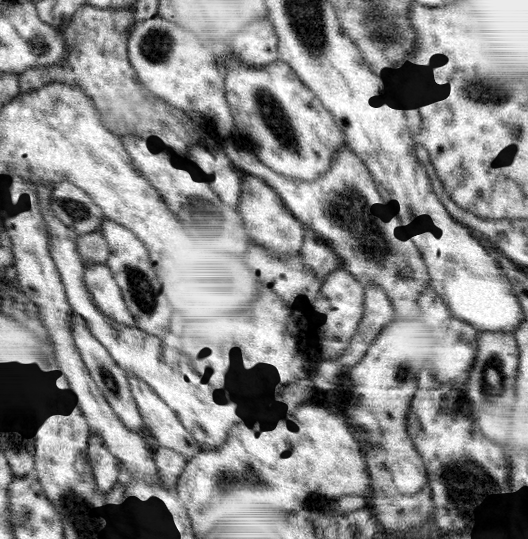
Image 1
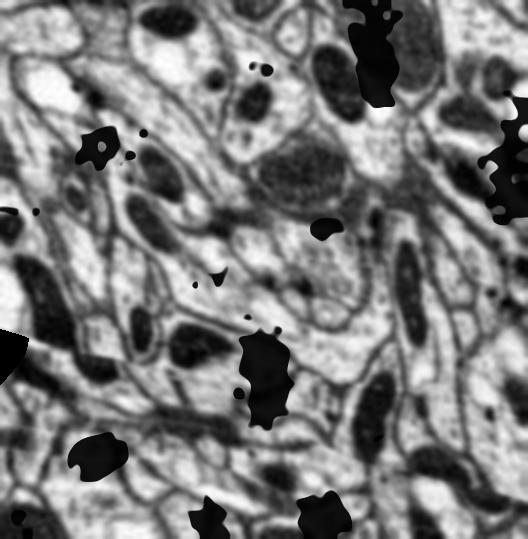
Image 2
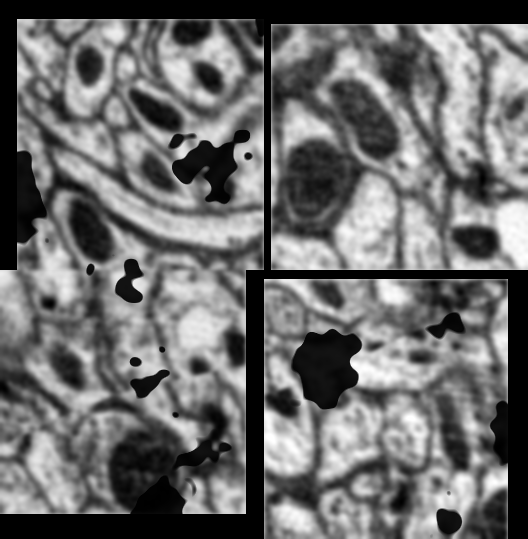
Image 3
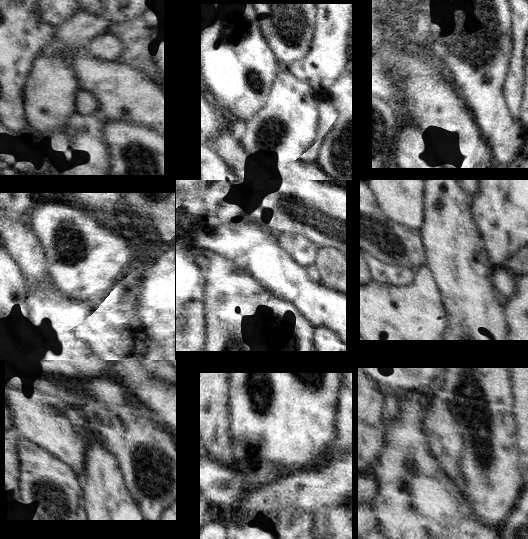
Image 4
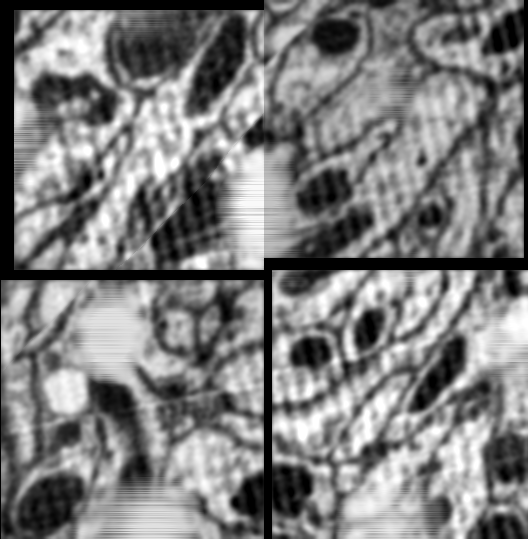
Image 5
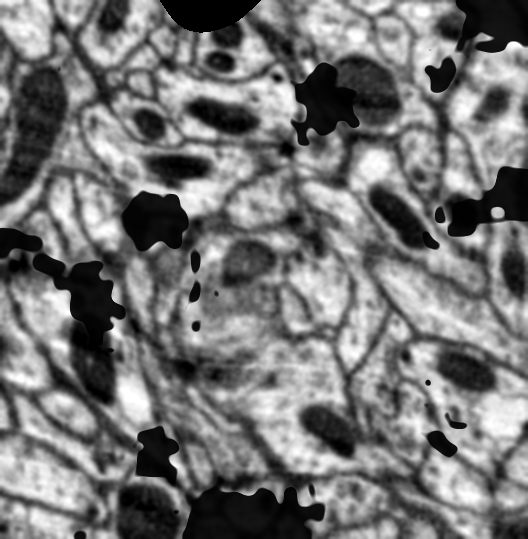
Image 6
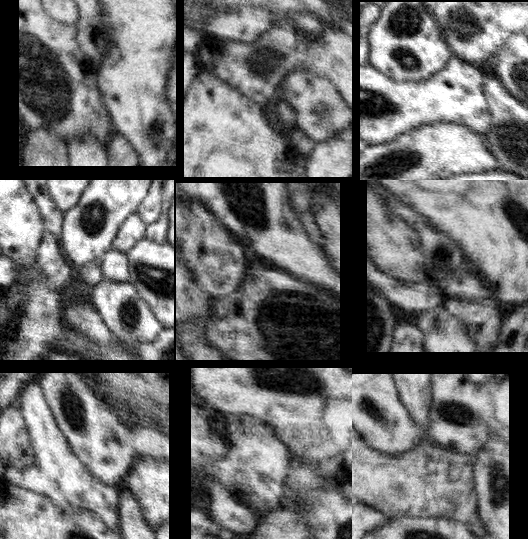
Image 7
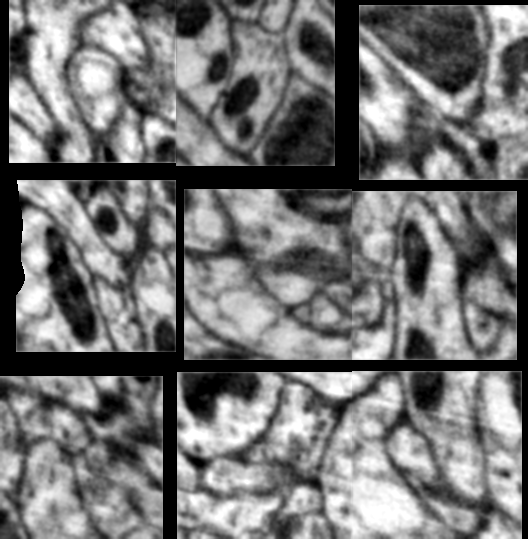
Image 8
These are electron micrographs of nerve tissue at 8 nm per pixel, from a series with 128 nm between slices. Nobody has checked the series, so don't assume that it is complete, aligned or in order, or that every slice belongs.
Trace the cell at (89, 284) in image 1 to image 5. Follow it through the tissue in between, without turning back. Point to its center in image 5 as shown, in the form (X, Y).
(426, 287)

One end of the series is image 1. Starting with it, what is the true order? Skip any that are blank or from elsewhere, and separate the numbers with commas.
1, 5, 2, 8, 4, 3, 7, 6

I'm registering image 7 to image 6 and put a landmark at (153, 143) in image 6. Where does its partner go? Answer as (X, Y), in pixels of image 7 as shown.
(127, 331)

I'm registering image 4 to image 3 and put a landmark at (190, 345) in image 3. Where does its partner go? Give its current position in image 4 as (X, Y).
(234, 339)

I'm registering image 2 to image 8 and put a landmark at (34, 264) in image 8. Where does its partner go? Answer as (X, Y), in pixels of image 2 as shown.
(4, 259)

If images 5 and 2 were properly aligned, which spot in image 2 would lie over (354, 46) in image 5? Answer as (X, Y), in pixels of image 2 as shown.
(134, 36)

